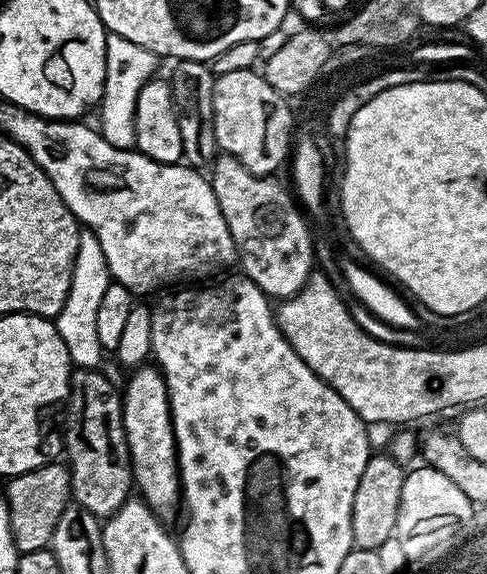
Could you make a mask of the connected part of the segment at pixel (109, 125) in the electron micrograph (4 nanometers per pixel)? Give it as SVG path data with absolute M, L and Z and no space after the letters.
M108 33L106 39L106 83L98 106L99 133L116 148L136 149L136 104L138 95L147 81L157 76L158 58L146 47L130 43L125 37Z

